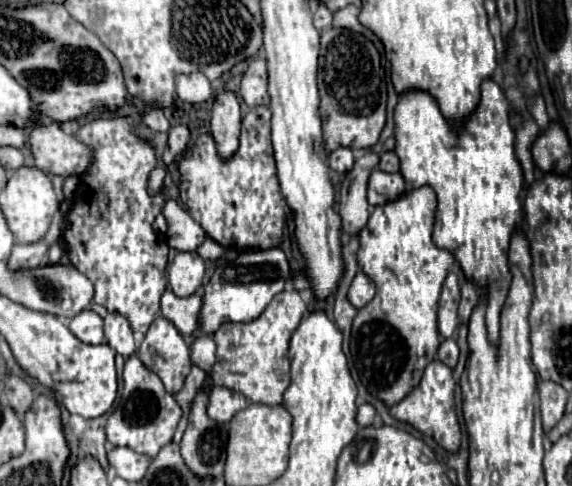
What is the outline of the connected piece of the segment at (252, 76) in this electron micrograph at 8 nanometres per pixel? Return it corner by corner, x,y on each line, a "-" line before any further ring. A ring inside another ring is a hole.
253,58
241,80
241,98
247,106
259,106
269,102
267,94
267,68
263,58

